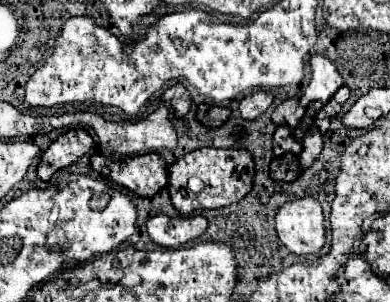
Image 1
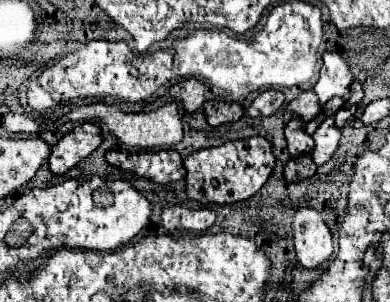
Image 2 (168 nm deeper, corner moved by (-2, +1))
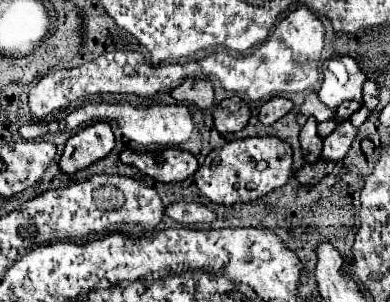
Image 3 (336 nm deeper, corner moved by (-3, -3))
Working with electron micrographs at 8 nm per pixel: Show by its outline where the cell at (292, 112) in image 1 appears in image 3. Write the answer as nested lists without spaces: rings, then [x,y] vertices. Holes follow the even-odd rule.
[[[313,91],[313,93],[309,93],[309,95],[305,97],[305,103],[301,105],[301,115],[305,115],[305,117],[315,117],[317,121],[327,121],[327,119],[333,119],[333,117],[335,117],[335,109],[325,107],[325,105],[319,101],[317,93]]]

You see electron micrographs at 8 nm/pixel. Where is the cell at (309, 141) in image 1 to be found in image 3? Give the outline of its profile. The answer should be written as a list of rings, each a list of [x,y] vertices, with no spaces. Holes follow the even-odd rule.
[[[341,121],[335,127],[335,131],[329,137],[325,137],[325,141],[323,141],[323,153],[321,155],[325,159],[331,159],[331,161],[343,159],[347,155],[349,147],[351,147],[355,135],[357,135],[357,127],[353,127],[351,121]]]

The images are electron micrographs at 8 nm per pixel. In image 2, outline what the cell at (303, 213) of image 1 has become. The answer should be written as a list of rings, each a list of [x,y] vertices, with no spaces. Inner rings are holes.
[[[300,207],[292,221],[296,257],[304,267],[316,267],[332,253],[332,235],[320,215],[312,207]]]

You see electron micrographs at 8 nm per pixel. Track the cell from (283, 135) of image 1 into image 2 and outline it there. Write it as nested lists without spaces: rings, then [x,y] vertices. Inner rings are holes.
[[[292,119],[286,123],[284,127],[284,135],[286,135],[286,143],[288,143],[288,151],[292,157],[300,157],[304,153],[310,153],[314,147],[314,141],[310,135],[306,135],[304,131],[304,123],[300,119]]]

